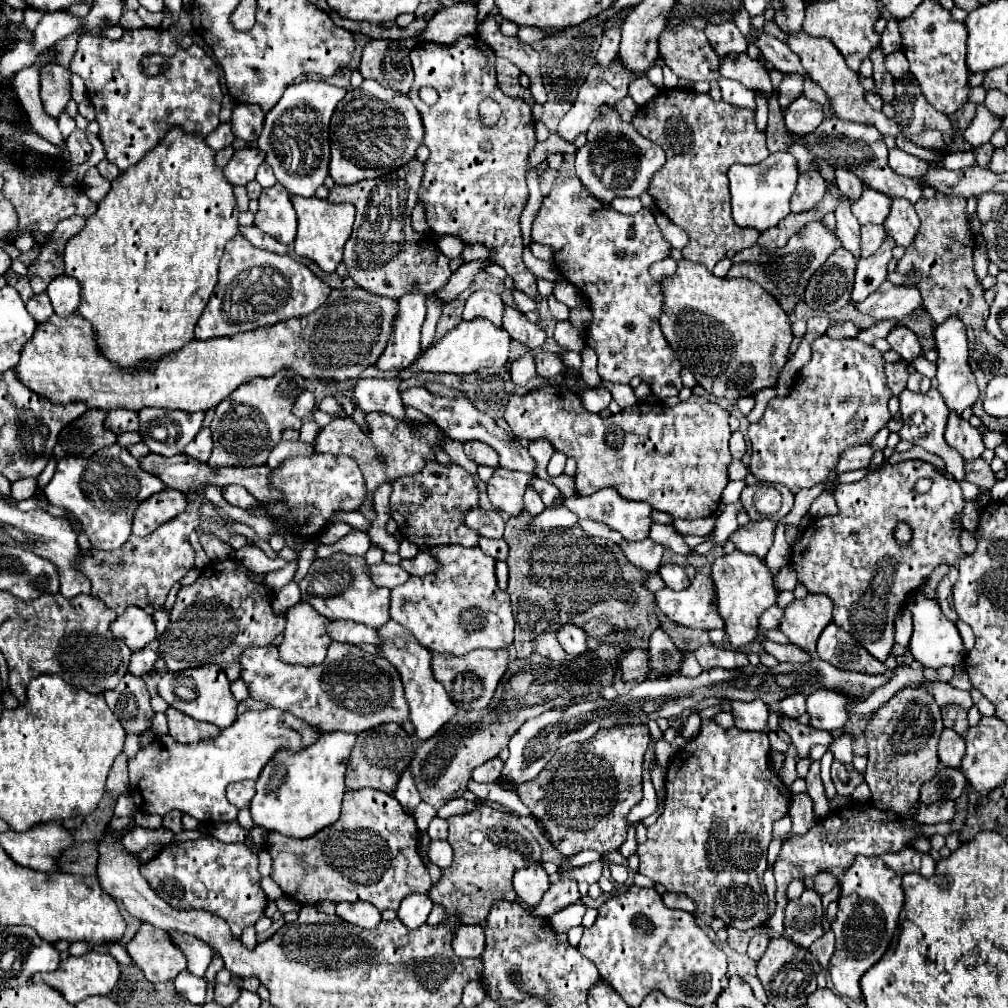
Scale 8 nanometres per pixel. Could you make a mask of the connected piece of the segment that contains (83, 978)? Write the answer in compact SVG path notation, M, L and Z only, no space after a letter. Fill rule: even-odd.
M90 950L78 958L68 956L66 960L60 962L60 966L54 972L40 972L40 974L32 976L34 982L44 982L44 984L56 988L58 992L62 992L70 1004L78 1004L78 1000L84 1000L88 996L110 994L112 988L116 986L118 978L120 978L118 962L108 952L98 952L98 950Z

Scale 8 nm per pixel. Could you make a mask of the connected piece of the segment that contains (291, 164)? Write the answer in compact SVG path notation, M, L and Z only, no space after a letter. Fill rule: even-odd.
M300 82L286 88L278 104L266 114L264 130L258 138L258 148L266 152L266 164L274 170L276 180L298 196L314 196L316 188L324 184L330 164L328 126L336 104L346 94L344 88L326 82Z

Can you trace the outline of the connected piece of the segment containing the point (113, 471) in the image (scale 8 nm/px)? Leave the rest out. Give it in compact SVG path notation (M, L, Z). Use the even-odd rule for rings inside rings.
M112 444L94 452L90 460L72 456L62 458L52 480L42 488L42 494L50 504L68 508L78 516L94 548L116 550L122 548L132 532L132 516L138 504L164 488L166 486L162 484L162 480L142 470L138 466L138 460L126 448Z

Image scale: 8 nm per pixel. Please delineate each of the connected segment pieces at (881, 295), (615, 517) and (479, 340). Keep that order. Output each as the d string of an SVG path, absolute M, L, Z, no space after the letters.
M882 282L880 288L866 300L858 302L856 308L874 318L900 318L922 306L922 296L916 286L894 286Z
M602 488L590 496L566 498L564 506L580 518L608 524L626 540L644 540L652 524L650 504L626 500L614 488Z
M474 318L474 320L462 320L454 330L450 330L440 342L432 344L428 350L422 352L416 364L412 368L401 370L402 378L409 379L418 370L430 370L430 372L454 372L454 374L470 374L484 366L504 366L508 362L510 352L510 334L502 326L494 326L486 318Z

